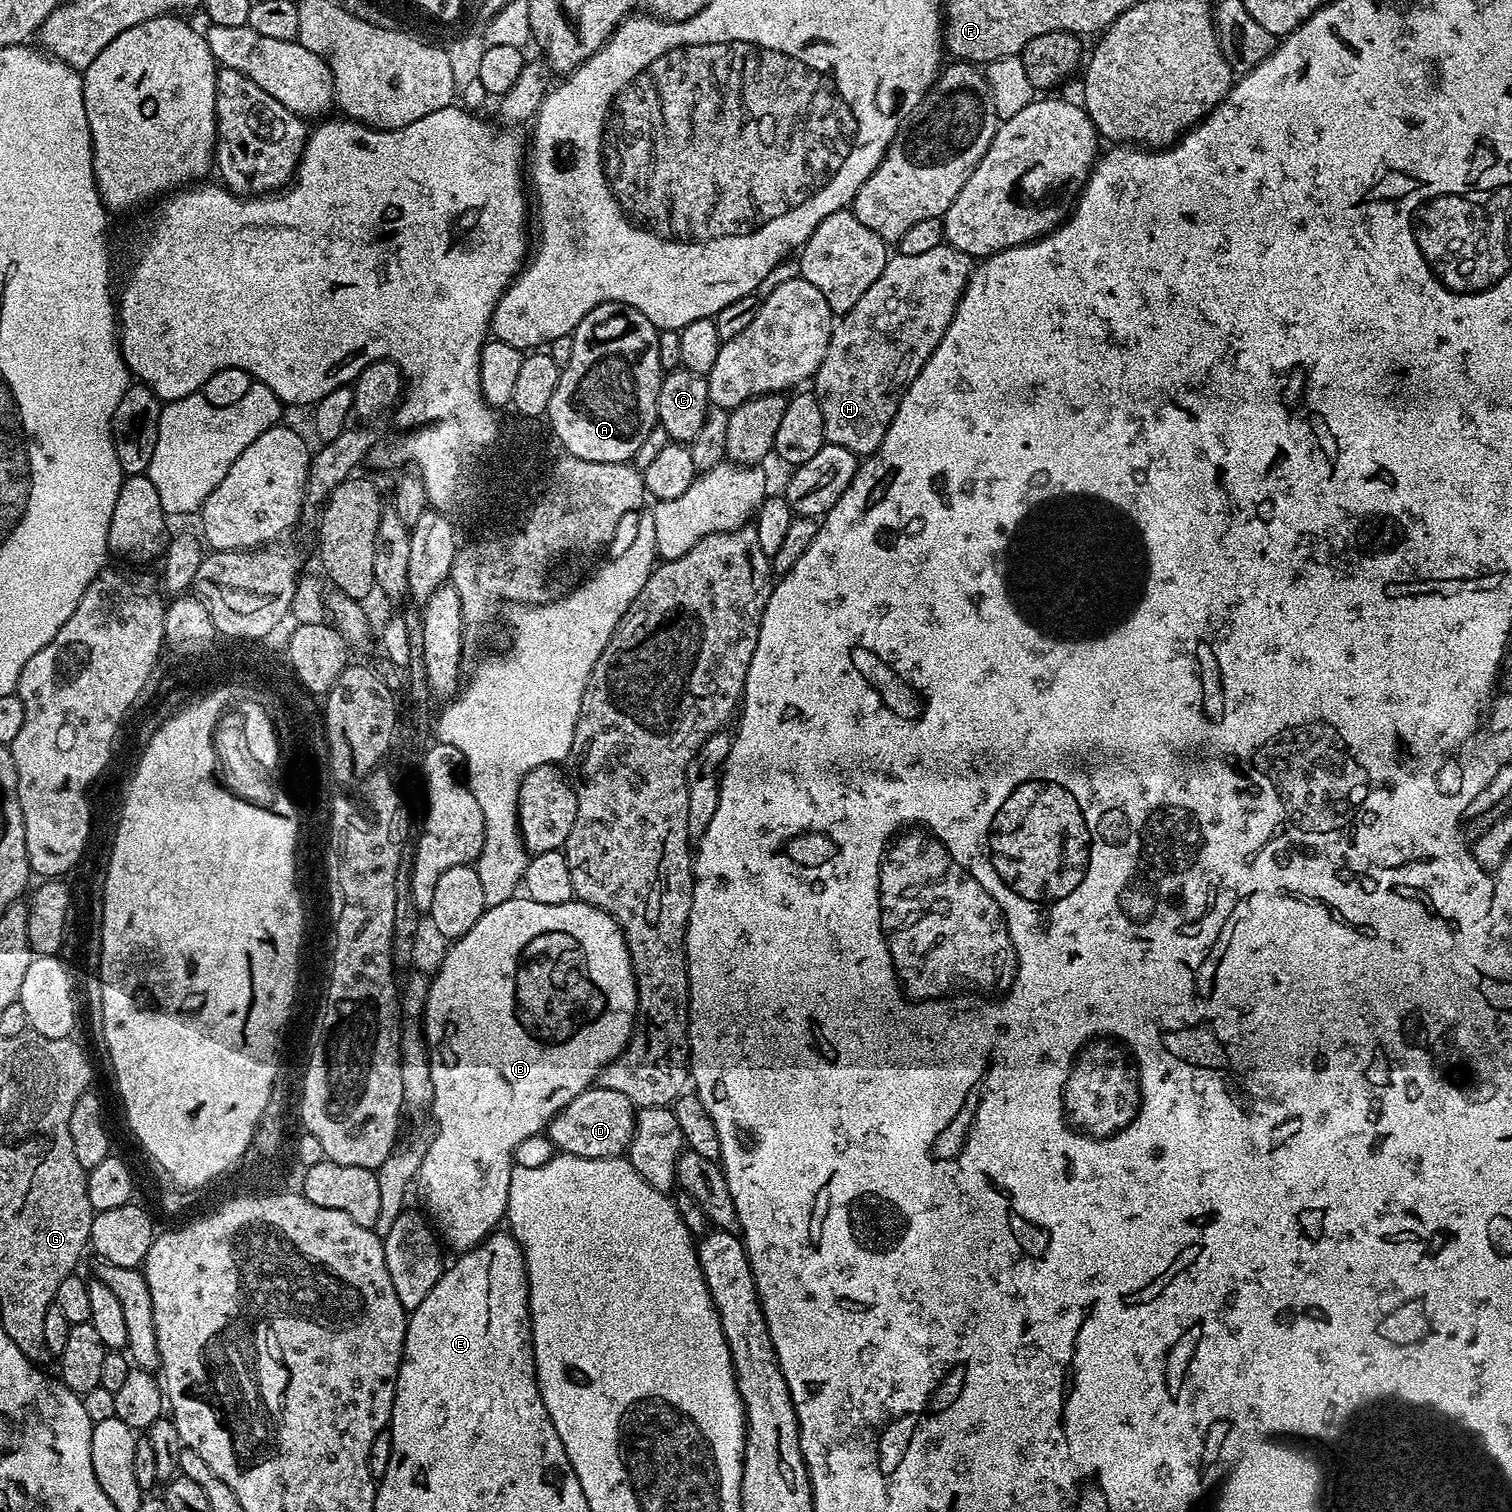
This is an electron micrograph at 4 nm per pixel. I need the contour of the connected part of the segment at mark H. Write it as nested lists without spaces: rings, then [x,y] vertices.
[[[948,243],[934,246],[934,250],[929,250],[923,254],[906,254],[905,256],[899,254],[893,255],[886,262],[882,274],[878,274],[878,278],[874,278],[874,286],[870,286],[870,290],[866,290],[866,294],[862,294],[862,298],[858,298],[858,302],[854,302],[852,309],[843,313],[843,315],[833,323],[832,337],[826,346],[826,358],[822,358],[822,366],[818,366],[818,370],[814,377],[814,391],[818,398],[818,402],[822,406],[824,439],[827,443],[833,444],[834,446],[846,446],[846,450],[850,450],[858,458],[867,458],[878,450],[882,438],[886,438],[886,430],[890,426],[890,422],[898,410],[900,397],[903,396],[905,388],[910,386],[910,382],[914,382],[914,378],[918,378],[922,366],[926,366],[930,354],[934,354],[938,342],[942,342],[942,334],[946,334],[950,322],[956,316],[956,307],[962,298],[964,287],[968,284],[968,279],[972,276],[973,267],[974,260],[971,256],[967,256],[966,253],[952,248]]]

